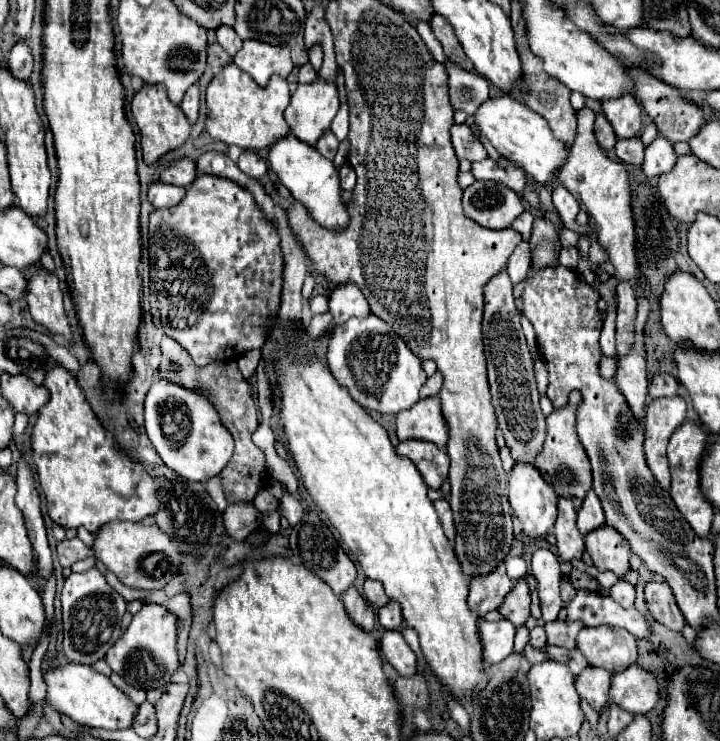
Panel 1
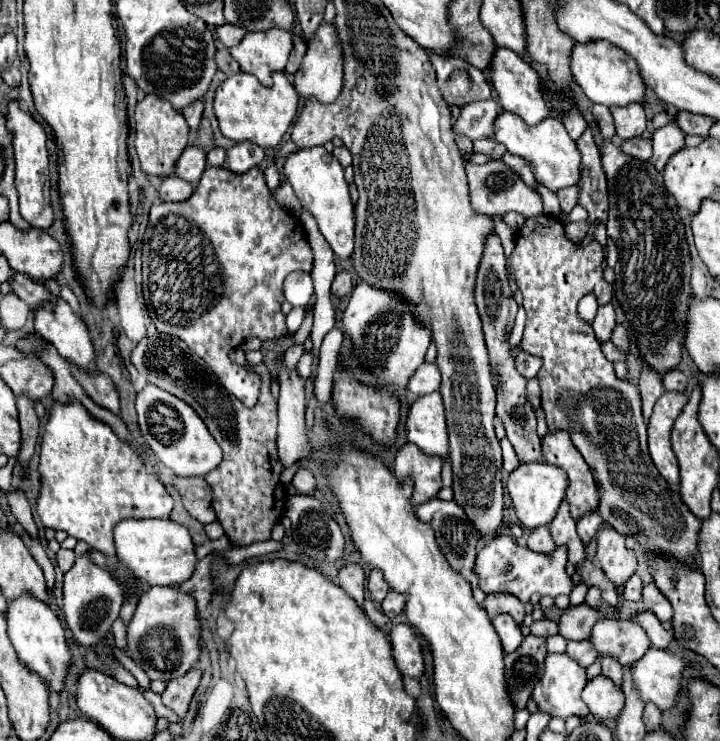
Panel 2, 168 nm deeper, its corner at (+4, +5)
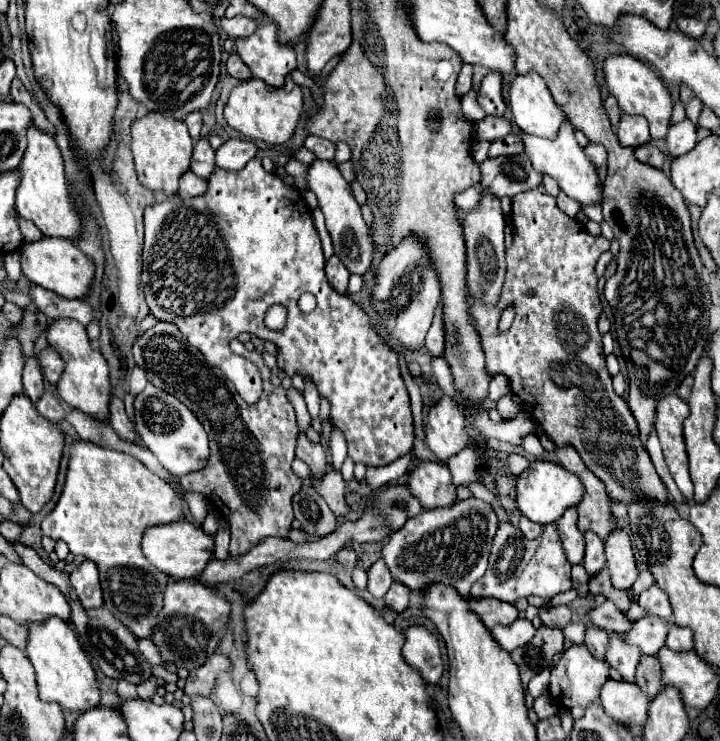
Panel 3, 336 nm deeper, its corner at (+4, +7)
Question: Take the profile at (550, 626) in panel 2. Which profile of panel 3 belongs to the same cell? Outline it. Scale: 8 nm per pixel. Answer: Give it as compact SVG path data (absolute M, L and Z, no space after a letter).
M558 605L558 607L550 607L546 613L540 615L544 625L548 627L558 627L564 629L570 623L570 609L566 605Z

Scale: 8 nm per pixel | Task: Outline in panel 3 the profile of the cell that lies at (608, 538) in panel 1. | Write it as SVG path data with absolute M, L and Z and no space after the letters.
M622 529L612 531L612 535L608 535L604 543L604 551L606 551L606 567L610 569L612 585L616 589L630 589L638 577L638 569L628 533Z

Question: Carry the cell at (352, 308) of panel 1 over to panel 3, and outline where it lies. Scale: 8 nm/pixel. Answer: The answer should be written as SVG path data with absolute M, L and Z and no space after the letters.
M336 255L326 261L326 277L328 277L330 285L332 285L340 295L346 293L350 271L340 263L340 259L336 259Z

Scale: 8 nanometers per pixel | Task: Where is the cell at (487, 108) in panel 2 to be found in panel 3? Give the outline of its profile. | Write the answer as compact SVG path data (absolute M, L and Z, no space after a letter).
M492 71L484 77L482 87L478 91L478 105L484 109L486 115L502 117L506 111L506 103L502 97L502 77L500 73Z

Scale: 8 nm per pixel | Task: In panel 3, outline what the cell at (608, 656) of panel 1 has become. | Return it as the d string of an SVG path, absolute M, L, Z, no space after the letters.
M646 615L642 619L632 621L630 631L622 635L628 645L636 645L642 655L656 655L656 651L664 645L666 621L656 615Z

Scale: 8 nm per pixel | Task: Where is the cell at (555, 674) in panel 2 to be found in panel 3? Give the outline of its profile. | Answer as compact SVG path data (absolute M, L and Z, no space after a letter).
M572 645L560 653L558 663L552 667L548 691L550 691L550 697L556 701L556 705L564 709L572 709L572 707L586 709L594 701L598 701L600 687L606 679L608 679L608 663L592 657L586 645Z

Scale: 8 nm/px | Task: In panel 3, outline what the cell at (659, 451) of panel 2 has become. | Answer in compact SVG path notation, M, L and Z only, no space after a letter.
M666 395L656 405L656 431L664 451L666 465L680 493L692 499L692 481L688 475L688 457L682 437L682 421L688 417L688 403L678 395Z

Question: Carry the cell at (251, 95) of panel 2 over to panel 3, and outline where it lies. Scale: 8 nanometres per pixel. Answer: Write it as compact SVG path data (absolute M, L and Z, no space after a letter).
M250 77L246 81L240 81L230 91L228 103L224 107L224 117L232 129L236 129L238 133L242 133L250 139L258 139L268 145L282 145L292 137L296 123L302 117L302 111L304 111L302 87L296 85L290 77L286 79L284 87L280 87L280 89L266 85L264 81L260 81L256 77Z

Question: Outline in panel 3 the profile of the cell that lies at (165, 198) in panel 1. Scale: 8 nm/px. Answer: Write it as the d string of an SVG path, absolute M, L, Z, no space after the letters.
M186 171L182 177L180 177L180 187L178 187L178 197L180 199L192 199L196 195L204 195L204 189L206 189L206 181L192 175L192 171Z

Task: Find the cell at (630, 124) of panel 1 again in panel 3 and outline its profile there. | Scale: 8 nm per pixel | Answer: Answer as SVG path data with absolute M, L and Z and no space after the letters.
M624 113L618 125L618 139L626 147L638 147L650 141L648 121L642 115L628 115Z

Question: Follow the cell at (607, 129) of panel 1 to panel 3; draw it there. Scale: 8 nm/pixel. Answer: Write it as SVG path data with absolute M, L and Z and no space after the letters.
M610 95L606 101L604 101L604 109L606 109L606 113L608 113L608 119L610 119L612 127L616 127L616 123L620 121L622 111L620 111L620 107L618 107L616 99L612 99L612 95Z

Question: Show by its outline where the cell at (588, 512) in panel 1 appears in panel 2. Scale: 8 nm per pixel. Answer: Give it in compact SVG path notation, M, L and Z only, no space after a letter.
M588 513L578 521L578 535L584 545L588 545L592 541L592 537L596 535L596 531L600 529L602 523L604 523L604 519L598 513Z

